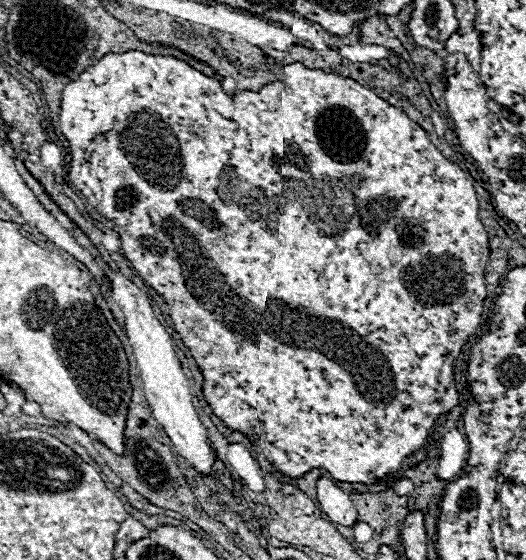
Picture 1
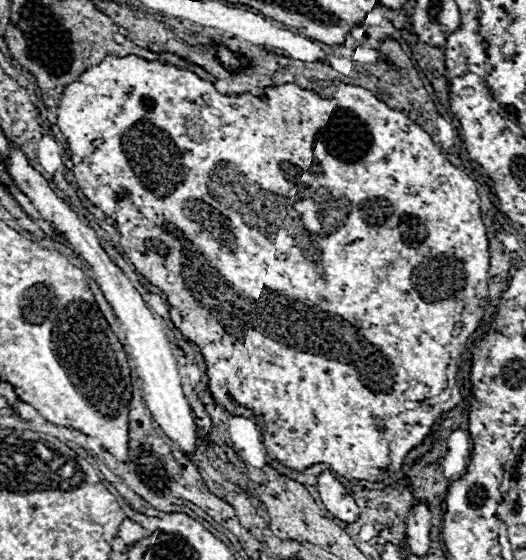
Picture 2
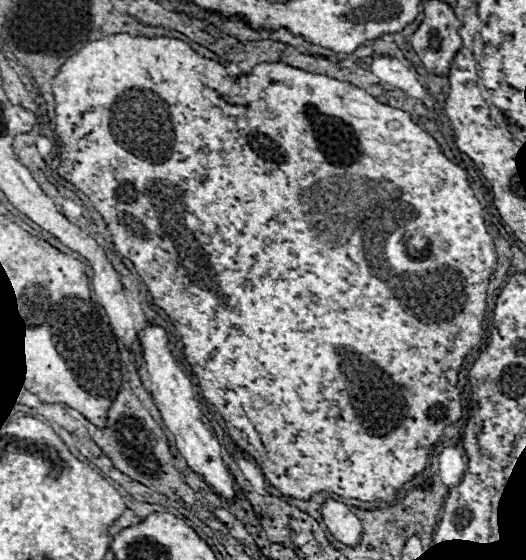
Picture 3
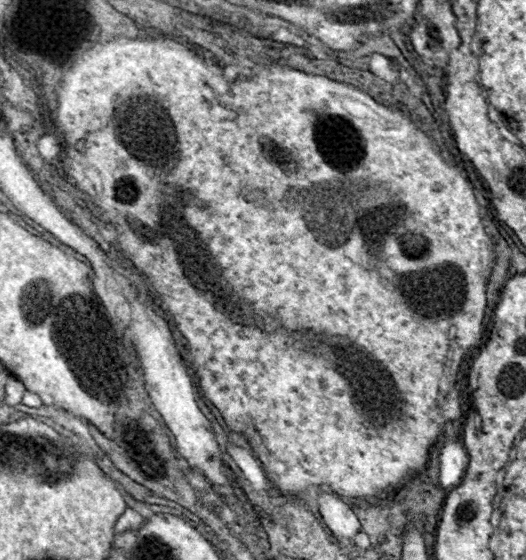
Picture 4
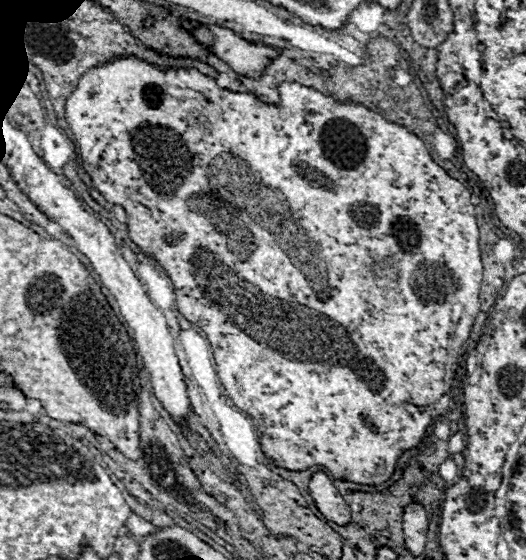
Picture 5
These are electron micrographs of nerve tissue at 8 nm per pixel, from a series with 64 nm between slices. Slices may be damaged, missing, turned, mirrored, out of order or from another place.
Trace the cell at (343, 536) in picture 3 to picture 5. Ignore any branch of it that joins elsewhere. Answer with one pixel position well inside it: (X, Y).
(330, 503)

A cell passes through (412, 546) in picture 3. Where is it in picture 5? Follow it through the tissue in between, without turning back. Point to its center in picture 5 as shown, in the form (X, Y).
(415, 519)

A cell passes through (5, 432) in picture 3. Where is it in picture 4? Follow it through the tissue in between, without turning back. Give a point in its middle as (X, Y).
(24, 495)

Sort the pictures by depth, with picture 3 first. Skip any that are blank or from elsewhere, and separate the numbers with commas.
3, 4, 1, 2, 5

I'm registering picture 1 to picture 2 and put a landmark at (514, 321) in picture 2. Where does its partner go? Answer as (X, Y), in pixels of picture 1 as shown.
(510, 320)

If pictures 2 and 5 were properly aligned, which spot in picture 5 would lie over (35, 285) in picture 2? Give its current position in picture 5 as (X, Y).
(39, 277)

